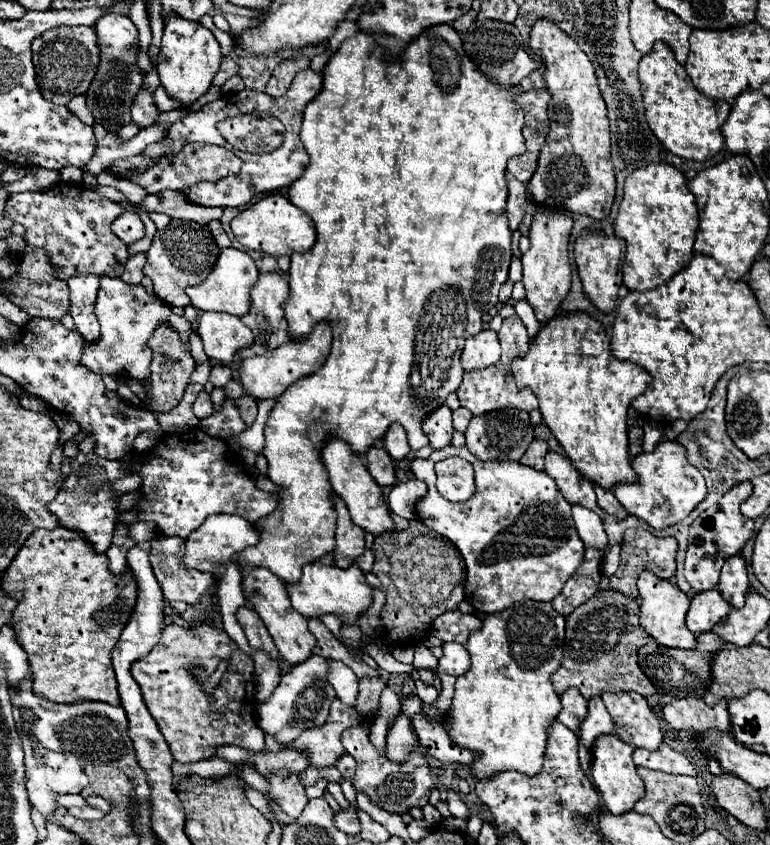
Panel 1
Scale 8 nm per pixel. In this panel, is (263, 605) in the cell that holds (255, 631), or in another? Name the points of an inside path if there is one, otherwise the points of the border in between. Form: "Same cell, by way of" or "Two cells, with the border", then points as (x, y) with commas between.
Two cells, with the border (247, 606), (254, 609), (264, 622), (282, 659)

